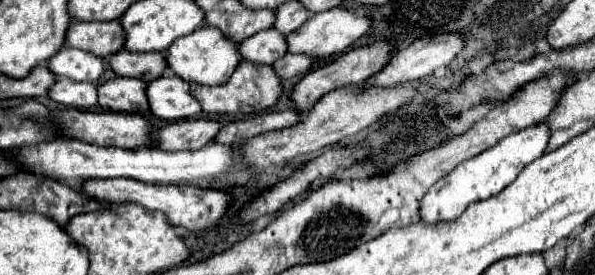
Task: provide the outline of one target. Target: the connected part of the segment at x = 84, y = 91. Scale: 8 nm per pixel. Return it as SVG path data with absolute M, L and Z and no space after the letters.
M55 77L55 83L47 91L49 99L65 107L91 109L97 105L97 85L95 83L77 83L65 77Z

